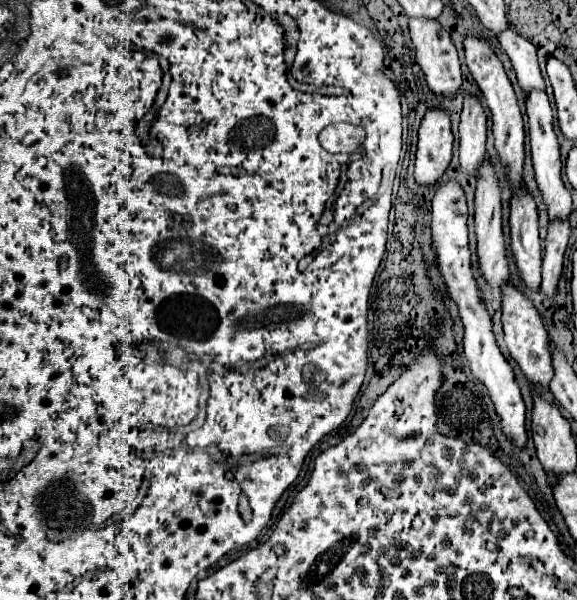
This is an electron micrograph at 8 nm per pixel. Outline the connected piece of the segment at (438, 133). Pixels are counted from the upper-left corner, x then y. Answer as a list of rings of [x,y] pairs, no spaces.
[[[430,107],[418,129],[418,151],[414,177],[420,185],[438,181],[452,159],[454,135],[450,129],[450,113]]]

